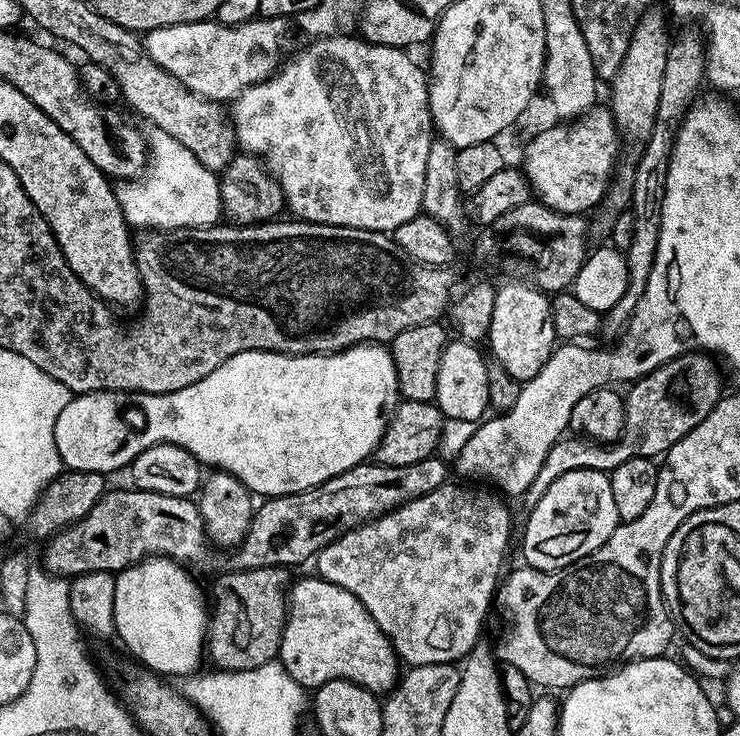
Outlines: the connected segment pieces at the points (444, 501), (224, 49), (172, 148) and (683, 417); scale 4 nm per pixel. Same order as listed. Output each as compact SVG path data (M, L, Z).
M446 482L438 490L426 494L417 500L411 500L401 504L398 508L377 516L375 520L370 520L358 528L352 528L349 532L343 532L334 542L330 542L322 551L316 553L314 565L318 571L319 579L329 580L334 586L342 586L342 590L350 590L358 602L370 614L376 625L380 627L382 634L386 636L397 657L401 661L405 660L405 665L415 666L417 664L451 664L460 662L477 643L481 641L480 630L484 626L484 615L488 612L488 607L493 607L494 597L498 592L498 581L501 579L502 571L500 567L504 564L504 551L508 548L508 539L512 536L512 516L508 513L508 508L503 504L495 491L485 490L480 486L468 486L463 488L460 484Z
M215 19L178 26L159 27L143 35L144 52L162 69L182 82L184 87L207 100L225 103L235 99L232 70L236 70L236 26L226 26Z
M153 129L151 134L154 144L152 146L151 140L151 166L147 172L135 180L121 181L115 187L116 198L129 227L173 232L182 228L217 225L223 211L217 175L203 167L198 158L194 158L194 154L176 138L160 129Z
M688 352L635 381L624 396L624 429L612 444L598 444L583 438L557 440L550 446L546 462L542 462L542 470L538 470L534 482L530 482L524 491L522 503L525 509L531 510L542 494L546 494L546 490L550 490L550 486L554 486L562 474L570 474L570 470L598 470L611 474L618 466L622 466L622 462L635 456L663 457L678 441L686 438L686 434L690 434L698 422L710 415L720 401L720 372L715 362L711 355Z

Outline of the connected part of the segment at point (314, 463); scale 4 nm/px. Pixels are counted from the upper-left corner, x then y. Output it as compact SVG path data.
M379 343L356 344L352 348L345 348L342 352L329 352L314 356L287 356L284 352L239 352L224 360L206 378L196 384L186 386L177 392L167 392L161 396L141 395L140 408L144 411L144 429L137 434L136 440L128 440L128 420L124 417L124 392L81 392L73 395L68 401L66 410L58 414L58 422L54 422L54 442L60 455L60 463L69 472L102 472L111 474L119 468L127 469L132 459L151 444L177 444L194 454L201 465L211 466L216 470L229 472L248 487L249 493L260 498L270 496L289 496L298 494L302 490L310 490L354 466L365 463L375 453L378 442L388 425L388 417L398 403L398 389L396 387L396 367L392 362L392 355L387 347Z

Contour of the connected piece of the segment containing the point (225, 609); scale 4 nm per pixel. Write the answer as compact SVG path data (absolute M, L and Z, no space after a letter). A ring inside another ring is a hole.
M255 568L228 570L215 580L206 620L206 656L217 664L219 671L252 670L277 659L286 615L288 575L283 568Z

